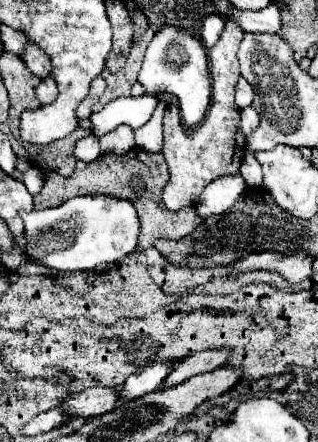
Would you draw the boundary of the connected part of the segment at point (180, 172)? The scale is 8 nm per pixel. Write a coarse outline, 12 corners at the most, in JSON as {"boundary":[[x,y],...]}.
{"boundary":[[227,17],[209,49],[211,105],[195,129],[165,109],[163,203],[195,205],[213,179],[239,173],[237,49]]}

